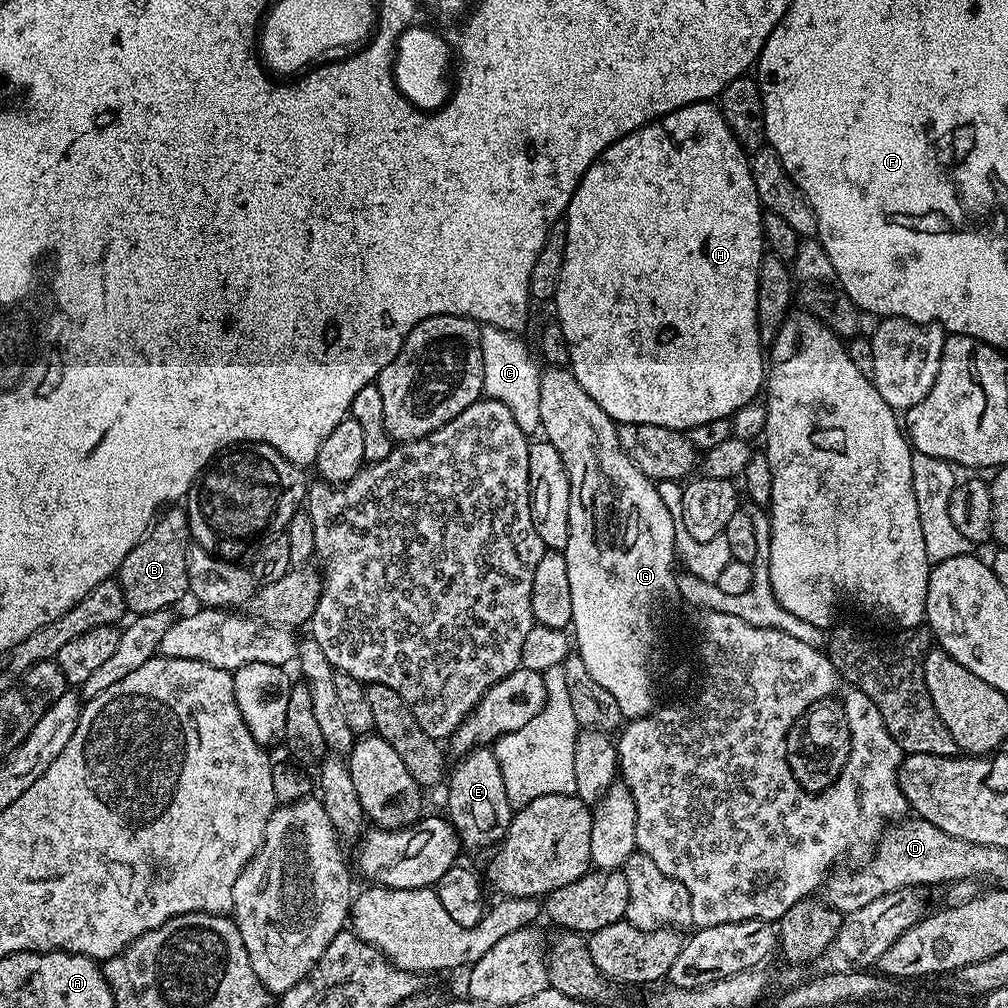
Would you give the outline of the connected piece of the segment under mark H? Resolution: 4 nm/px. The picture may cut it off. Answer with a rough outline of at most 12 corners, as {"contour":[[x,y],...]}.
{"contour":[[715,103],[611,144],[554,316],[617,425],[766,384],[764,212]]}

